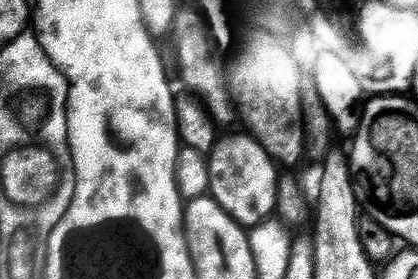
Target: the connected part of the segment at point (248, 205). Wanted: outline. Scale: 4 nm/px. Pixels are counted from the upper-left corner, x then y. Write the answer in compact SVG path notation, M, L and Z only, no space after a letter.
M250 134L225 135L209 153L207 172L211 175L209 195L243 228L252 230L276 215L281 172L277 164Z

